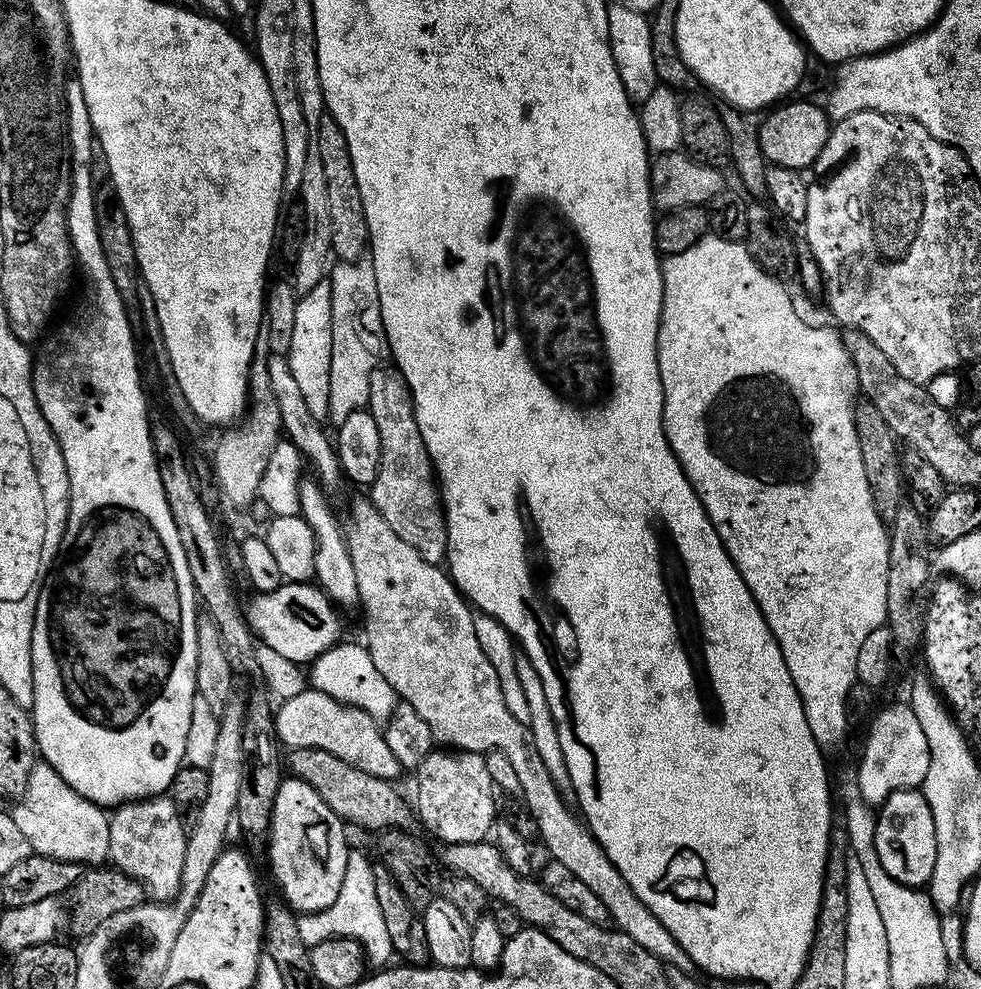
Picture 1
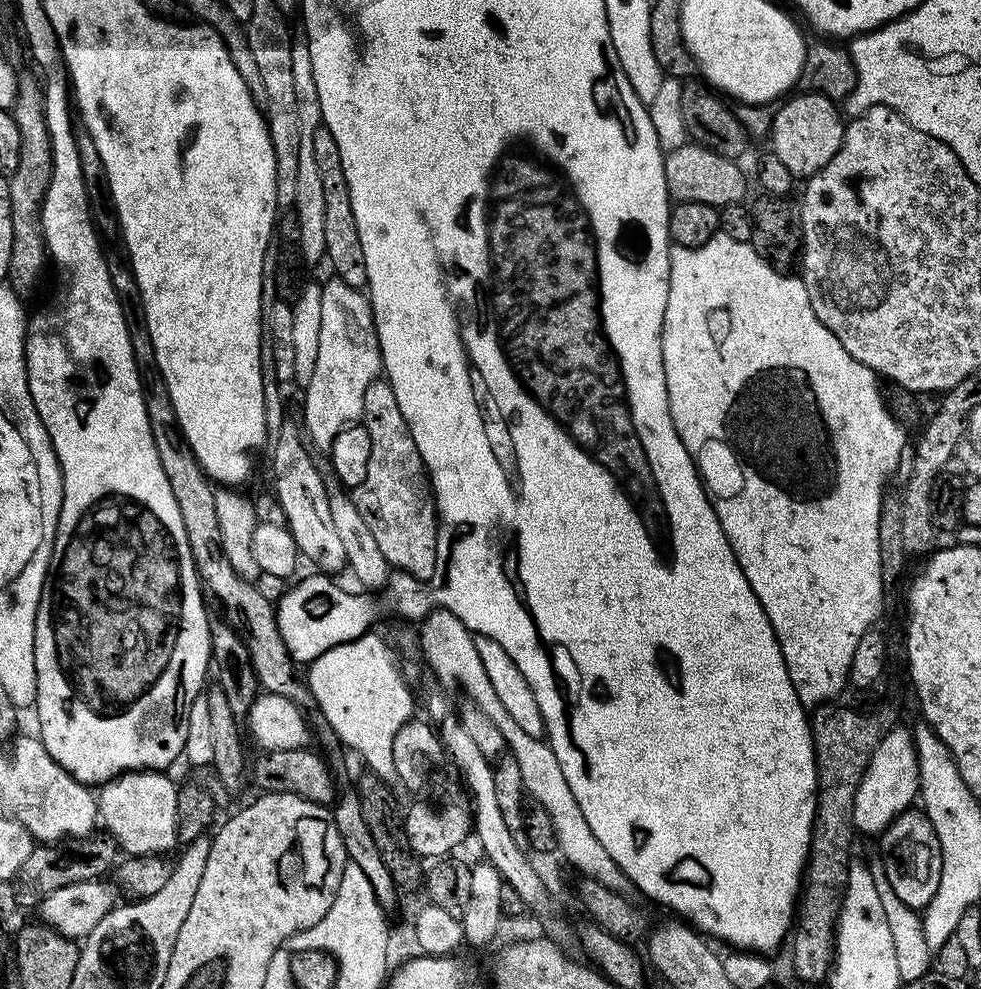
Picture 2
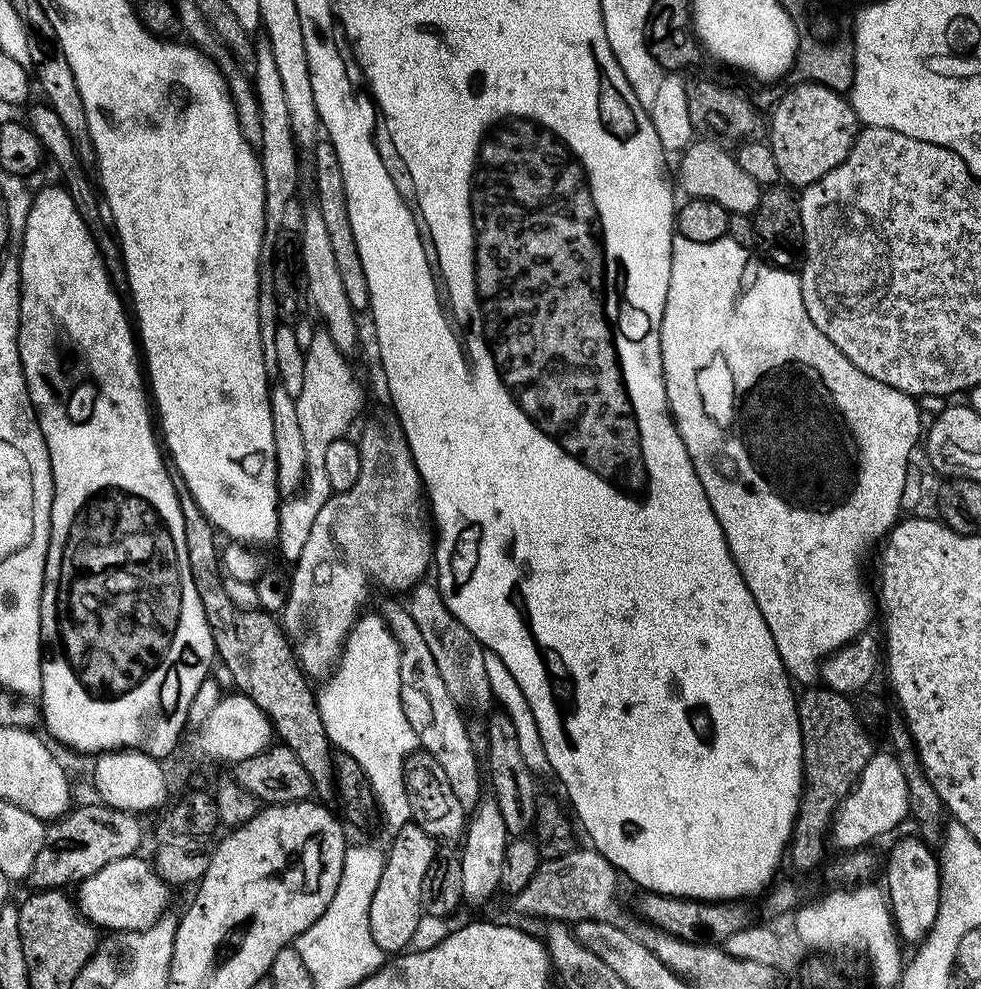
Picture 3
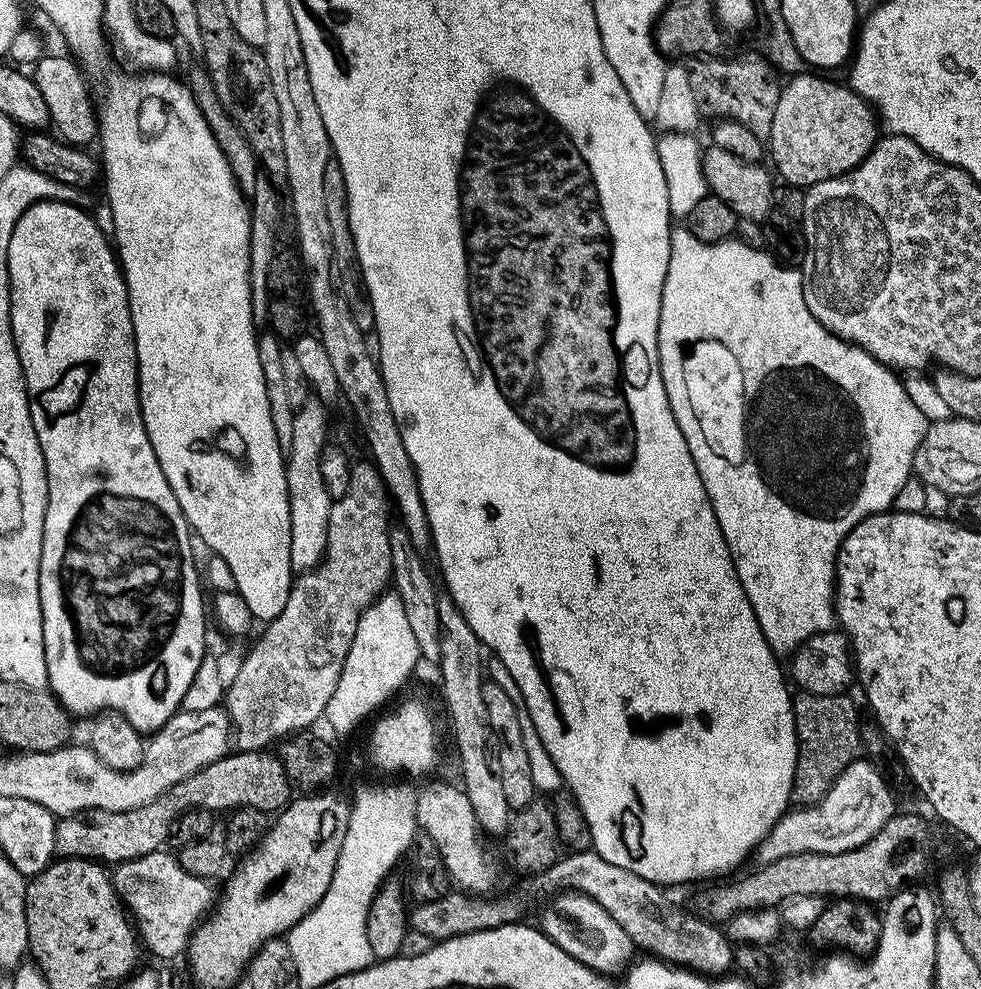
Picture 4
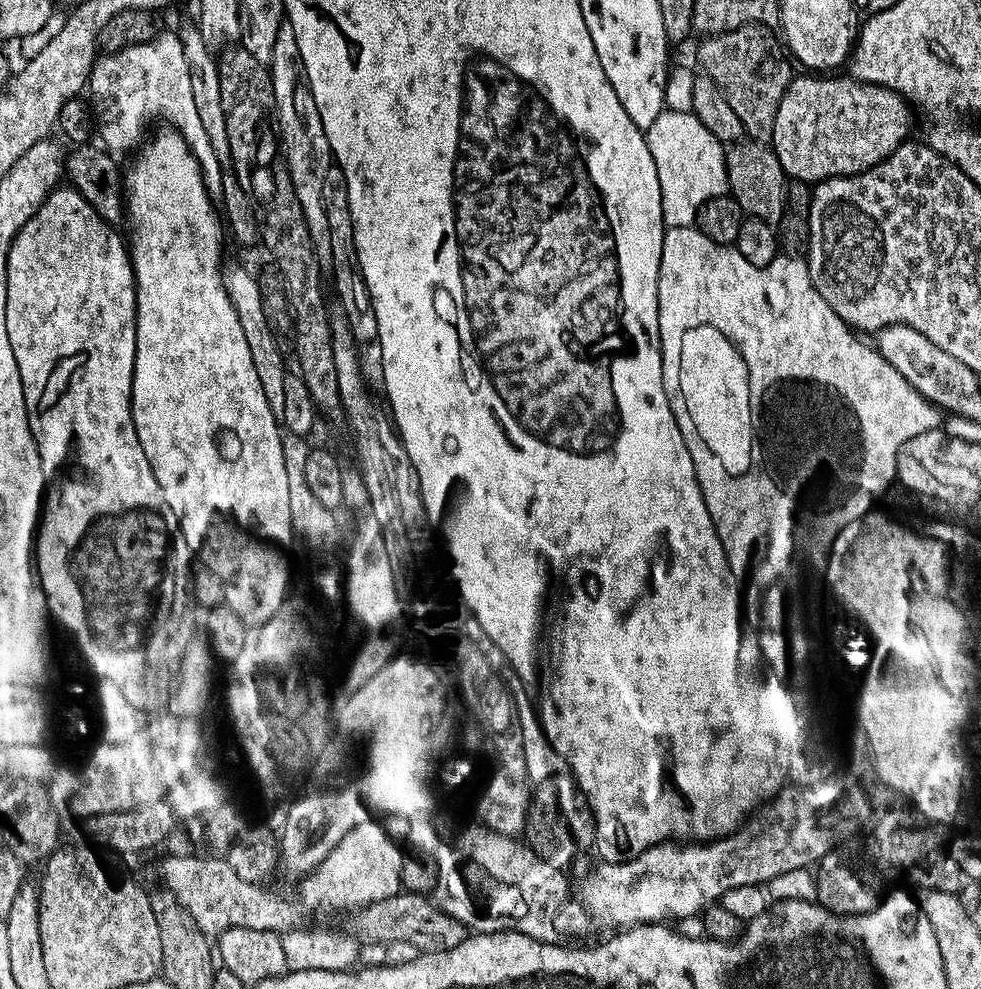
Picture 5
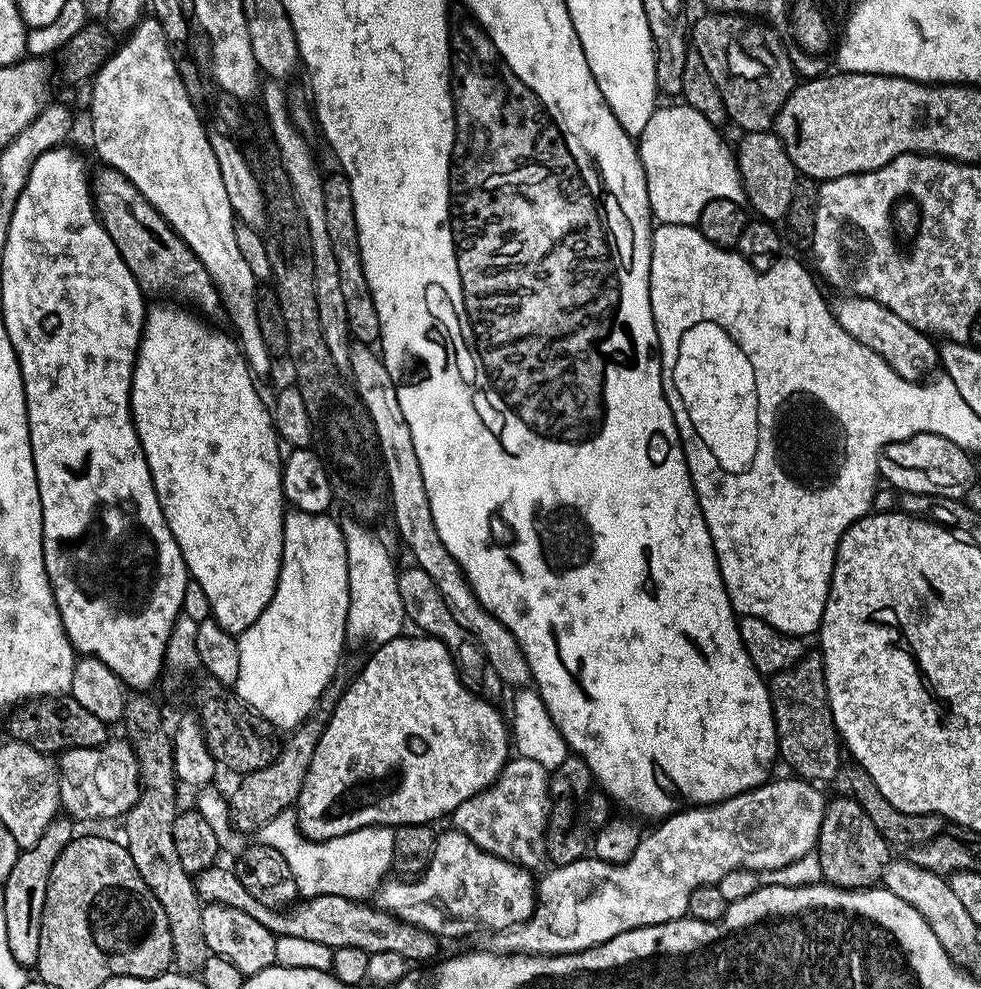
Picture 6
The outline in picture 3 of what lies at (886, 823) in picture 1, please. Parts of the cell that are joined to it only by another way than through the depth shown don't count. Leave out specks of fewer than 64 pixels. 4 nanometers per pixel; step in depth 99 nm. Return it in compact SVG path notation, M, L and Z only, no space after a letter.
M912 836L898 841L888 852L886 895L897 933L904 942L919 942L924 939L924 935L934 926L934 918L940 905L941 869L937 853L923 840Z

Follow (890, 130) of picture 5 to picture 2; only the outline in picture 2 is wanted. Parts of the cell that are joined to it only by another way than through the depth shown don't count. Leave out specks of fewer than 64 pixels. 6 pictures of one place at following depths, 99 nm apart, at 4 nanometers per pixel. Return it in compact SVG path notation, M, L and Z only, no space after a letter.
M811 91L805 96L796 96L793 100L785 99L779 105L770 133L771 155L777 156L794 178L807 178L821 172L826 162L838 154L838 146L842 146L846 127L845 117L840 117L840 112L836 109L839 108L837 101L819 91Z

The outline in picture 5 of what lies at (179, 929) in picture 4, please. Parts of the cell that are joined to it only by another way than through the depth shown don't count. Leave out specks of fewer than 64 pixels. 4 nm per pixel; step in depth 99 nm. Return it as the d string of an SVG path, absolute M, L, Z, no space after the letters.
M210 854L186 858L165 855L163 859L160 864L163 887L175 894L178 903L188 911L190 918L194 918L194 922L209 938L219 938L231 928L270 930L283 934L301 927L300 912L294 905L287 904L282 897L275 896L272 892L267 892L267 887L238 878L238 874L230 870L227 859L215 858Z

